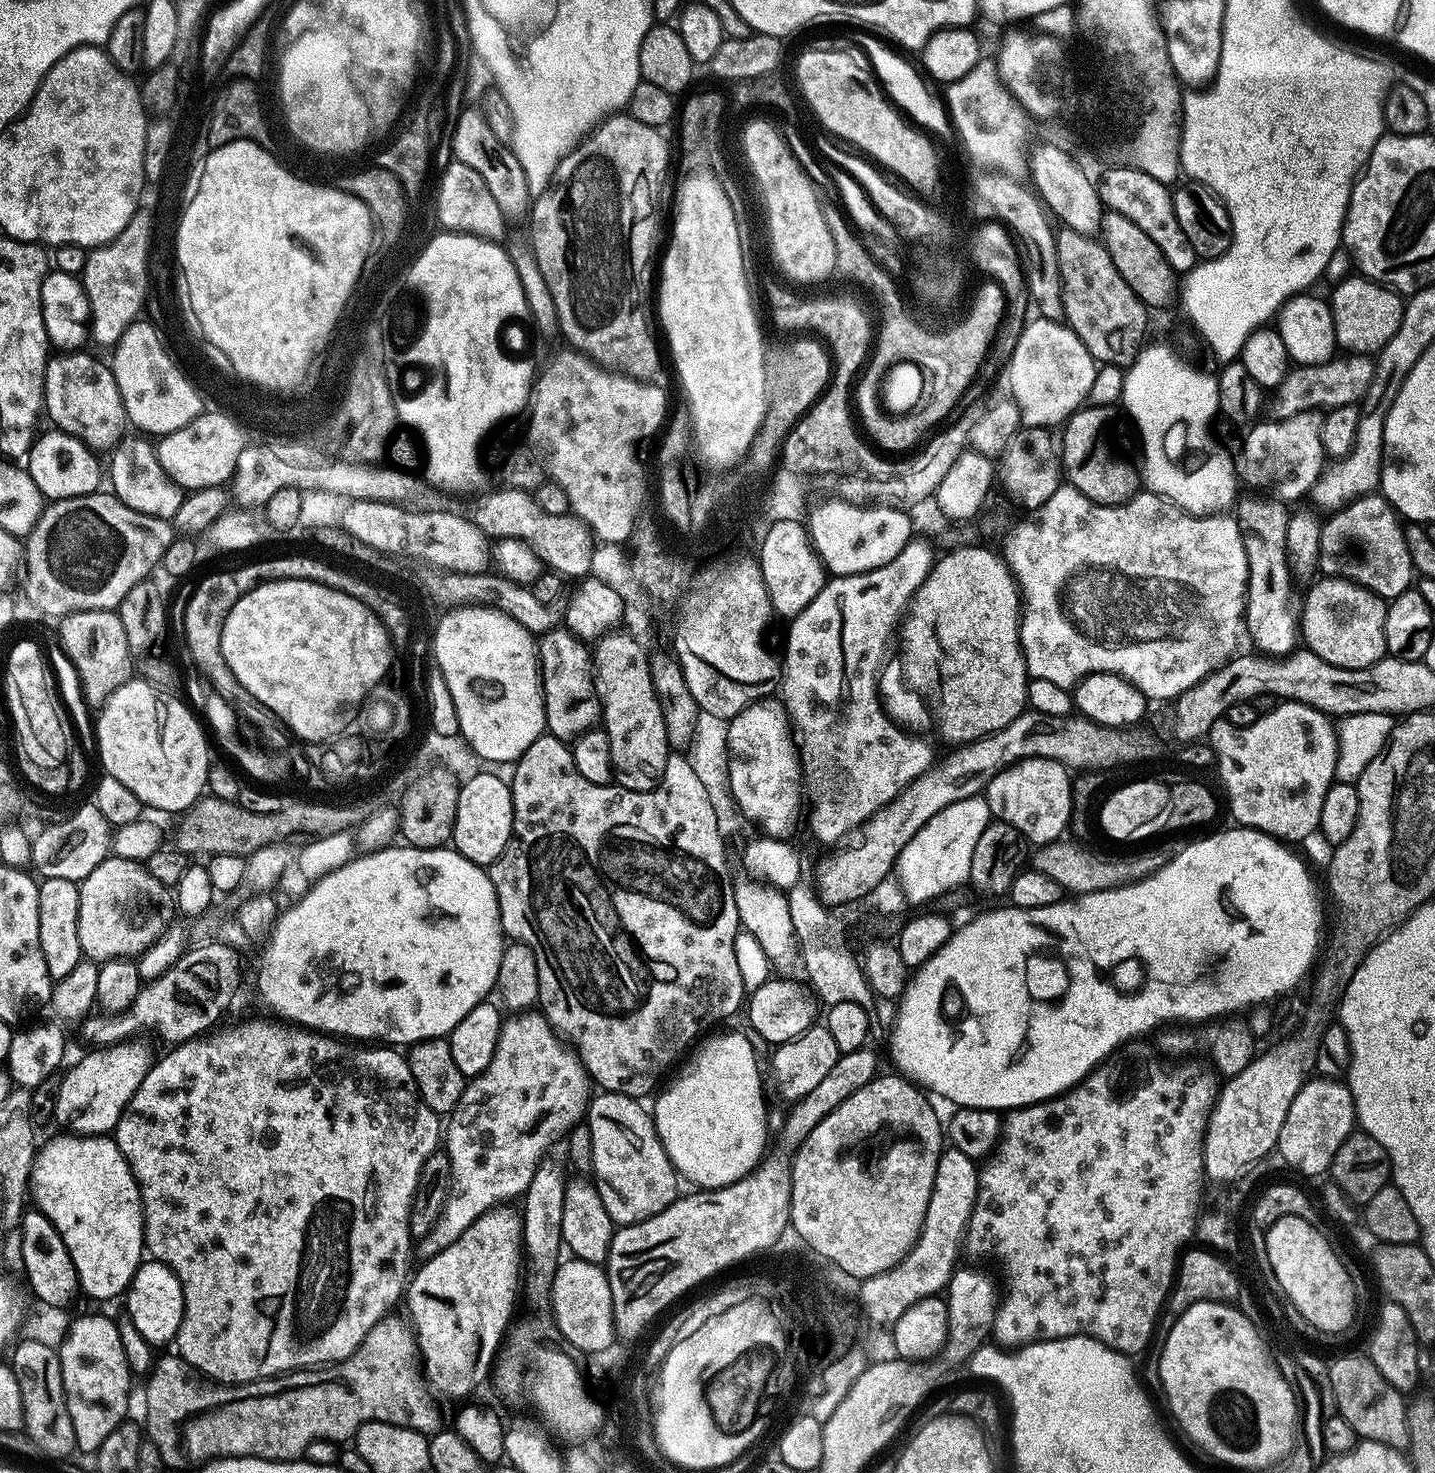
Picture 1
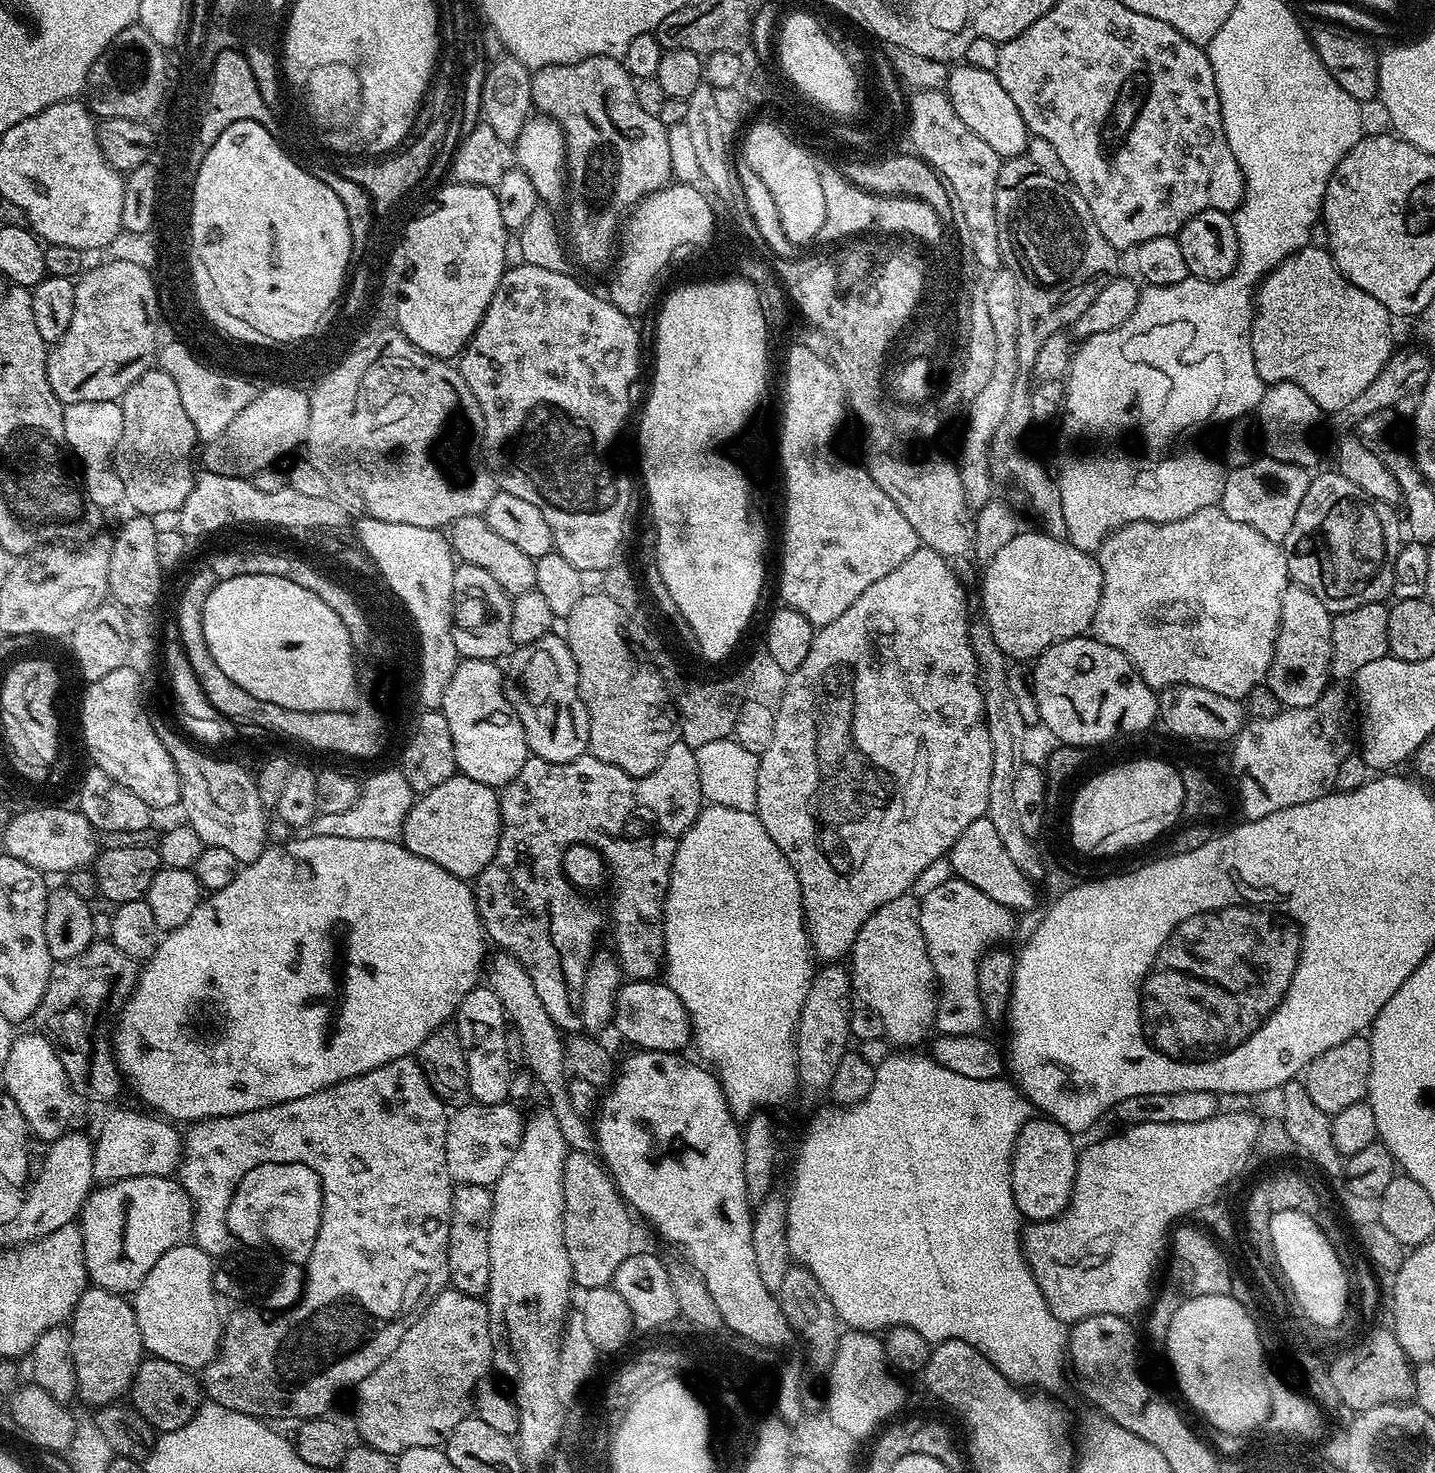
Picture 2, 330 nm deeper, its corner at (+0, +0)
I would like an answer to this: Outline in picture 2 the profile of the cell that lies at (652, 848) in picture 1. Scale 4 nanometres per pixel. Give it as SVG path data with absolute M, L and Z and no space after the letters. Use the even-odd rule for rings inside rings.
M678 742L670 746L670 750L664 755L664 760L656 767L649 776L634 777L618 770L618 766L610 766L602 762L598 757L591 754L579 756L577 760L572 760L569 764L559 764L558 762L546 762L542 758L529 755L527 762L518 770L518 774L509 784L505 784L499 793L500 798L500 845L496 847L494 858L484 869L480 871L479 876L474 880L474 895L476 898L476 911L480 913L480 922L489 941L492 940L501 949L515 956L518 962L530 974L530 982L534 982L534 990L538 990L538 998L542 998L542 1006L546 1006L546 1014L557 1028L565 1033L572 1034L577 1031L578 1017L580 1015L580 991L586 978L588 965L592 963L594 953L597 951L596 935L600 932L604 920L600 917L600 912L592 904L587 904L583 900L581 893L573 888L571 881L564 875L564 852L571 844L591 844L600 853L604 855L604 863L607 871L610 873L610 884L616 889L612 892L612 932L616 935L615 955L618 957L621 973L625 977L633 980L651 981L656 971L661 971L665 963L664 955L664 902L668 899L668 886L672 883L672 863L676 857L676 851L680 845L680 840L690 830L690 826L700 816L706 801L702 794L702 782L698 778L698 762L696 754L689 744Z

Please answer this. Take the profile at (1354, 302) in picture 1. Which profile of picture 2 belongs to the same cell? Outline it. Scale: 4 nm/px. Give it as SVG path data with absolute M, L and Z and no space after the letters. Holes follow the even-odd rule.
M1309 246L1307 248L1301 248L1294 255L1285 258L1258 285L1258 295L1254 300L1254 319L1252 322L1254 366L1258 370L1258 374L1265 385L1277 384L1283 380L1294 382L1306 394L1310 394L1310 398L1321 413L1327 412L1327 414L1333 414L1342 410L1350 402L1354 402L1358 398L1358 394L1362 393L1362 390L1365 390L1366 386L1370 386L1374 382L1374 378L1384 369L1384 365L1388 363L1394 352L1394 347L1392 347L1392 323L1394 323L1393 317L1386 310L1386 306L1382 306L1382 302L1378 302L1378 298L1370 298L1370 294L1366 294L1366 290L1354 286L1340 273L1340 267L1332 261L1332 253L1328 251L1327 247L1320 246L1320 248L1315 248L1315 246Z

